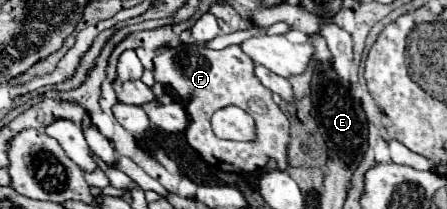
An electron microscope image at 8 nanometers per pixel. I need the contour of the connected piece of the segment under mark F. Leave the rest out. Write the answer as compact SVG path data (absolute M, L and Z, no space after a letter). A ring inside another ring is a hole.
M175 43L169 45L169 51L161 51L155 55L155 81L169 85L181 99L183 105L193 119L191 125L185 131L187 143L213 167L219 167L229 173L253 173L273 159L277 163L277 169L285 171L287 161L287 149L291 143L289 135L289 119L279 109L279 105L273 101L273 93L261 85L261 81L255 75L255 63L241 51L239 45L231 45L223 51L203 49L195 45L183 45ZM237 105L243 107L257 123L255 139L253 141L227 141L217 139L217 135L211 129L211 117L217 109Z

